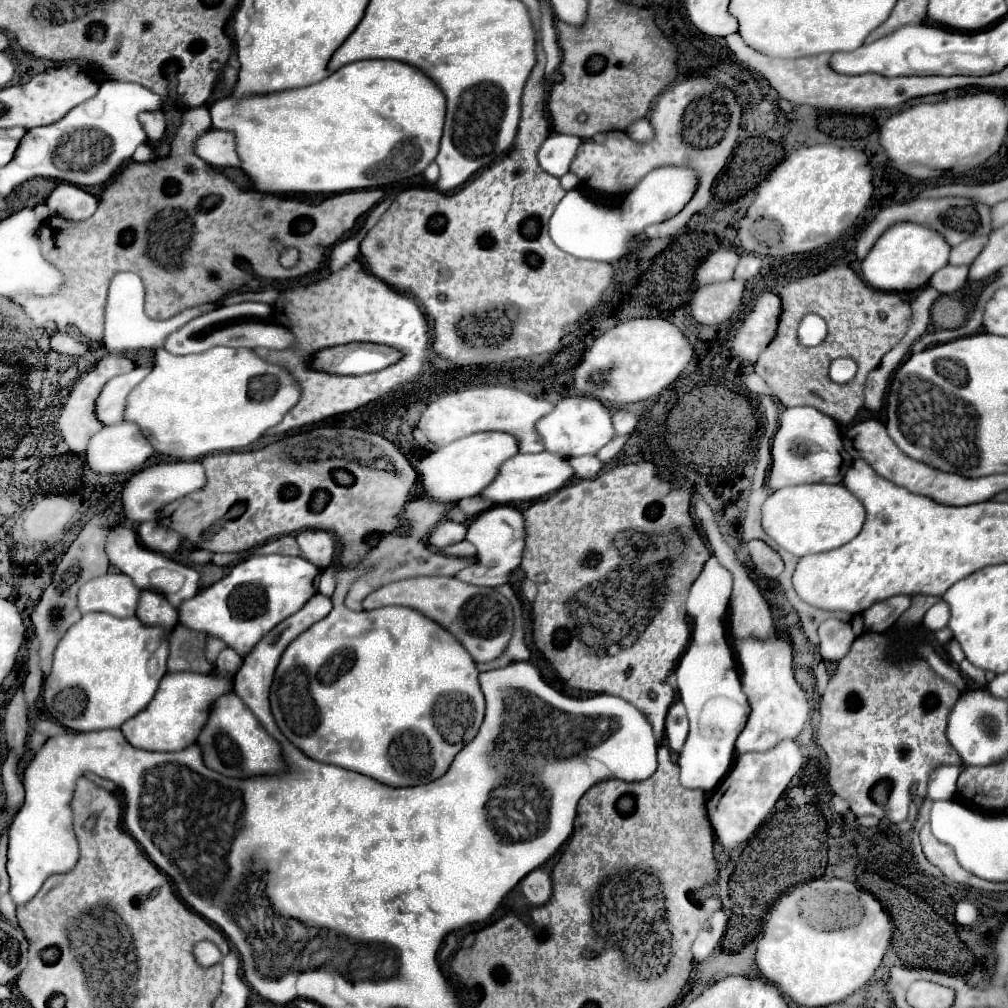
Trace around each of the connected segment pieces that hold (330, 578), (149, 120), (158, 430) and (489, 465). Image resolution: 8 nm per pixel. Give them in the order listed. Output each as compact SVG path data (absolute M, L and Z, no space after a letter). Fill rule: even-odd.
M330 565L326 571L322 571L322 579L320 579L318 592L326 593L328 597L332 597L334 589L336 589L336 567Z
M156 111L156 113L140 113L140 125L148 133L150 141L158 141L166 131L164 113L160 113L160 111Z
M214 347L200 355L170 355L164 349L156 351L154 367L146 379L130 391L126 397L126 415L124 421L138 423L142 435L150 439L150 445L156 453L180 459L194 461L212 453L238 451L258 441L266 429L278 425L282 417L296 405L300 399L300 387L292 375L278 367L262 361L250 349L232 349L232 347Z
M476 433L434 451L426 451L426 455L418 461L416 487L422 497L428 497L438 503L456 503L464 497L474 497L488 483L494 481L498 467L502 461L518 453L518 441L508 433Z

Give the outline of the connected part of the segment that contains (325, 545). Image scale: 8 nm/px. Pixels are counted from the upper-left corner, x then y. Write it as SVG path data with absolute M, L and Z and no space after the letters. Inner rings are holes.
M302 531L302 533L296 535L296 539L298 539L300 549L304 551L304 557L310 563L314 563L316 567L324 569L324 567L328 567L332 563L336 543L334 543L334 537L330 533L326 533L326 531ZM302 545L308 545L310 551L308 551L308 547L304 549Z

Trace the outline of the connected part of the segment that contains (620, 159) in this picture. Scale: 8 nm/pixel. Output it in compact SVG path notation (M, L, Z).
M686 77L680 79L676 85L672 85L668 91L664 91L652 113L650 113L650 125L654 127L654 139L650 143L634 143L632 139L628 139L628 135L624 131L610 131L606 133L604 143L594 143L594 141L582 141L576 159L572 161L570 171L574 175L578 175L578 179L582 183L586 183L590 189L602 193L602 195L620 195L620 193L630 193L634 189L634 185L640 183L640 179L644 175L648 175L648 171L652 171L654 167L666 167L666 165L678 165L678 167L690 167L696 175L698 175L698 187L696 193L692 195L690 203L668 221L668 237L678 235L688 219L702 211L710 201L712 201L712 183L716 179L716 175L724 169L732 149L738 143L738 129L740 129L740 117L742 117L742 107L740 103L728 103L724 107L732 107L732 121L728 119L728 123L722 129L722 141L718 141L714 147L706 147L706 149L696 149L690 147L684 137L682 137L682 129L684 129L684 111L686 107L696 101L696 99L736 99L734 93L726 87L720 87L716 83L714 77Z

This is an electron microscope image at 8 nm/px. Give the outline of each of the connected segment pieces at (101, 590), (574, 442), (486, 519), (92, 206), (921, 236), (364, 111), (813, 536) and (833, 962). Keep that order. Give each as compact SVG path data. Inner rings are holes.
M106 573L80 587L78 609L82 615L104 611L116 617L134 617L140 589L124 573Z
M564 397L556 403L550 415L538 419L538 437L544 443L544 449L550 453L558 453L562 457L576 457L576 455L594 455L602 449L612 437L614 427L610 419L610 411L592 397Z
M494 505L494 507L486 509L486 511L482 511L478 517L474 517L468 523L468 533L466 533L466 539L478 549L478 559L476 559L476 563L462 569L454 577L458 577L458 579L464 577L464 581L476 581L476 585L484 585L484 587L498 587L498 585L508 583L510 573L520 565L522 551L524 551L524 537L526 537L526 533L524 533L524 517L514 505Z
M60 181L46 199L46 205L50 207L52 215L62 215L72 221L84 221L96 211L98 199L78 185Z
M898 223L876 241L876 245L862 261L862 281L872 289L884 293L916 291L928 283L932 273L936 273L948 263L948 255L950 245L936 231L930 231L928 227L918 223Z
M378 59L348 63L324 81L308 87L266 95L244 95L242 99L230 95L218 99L210 107L210 115L212 129L234 133L242 171L258 193L344 193L396 183L422 173L438 155L446 97L420 69L400 61Z
M794 485L774 491L762 505L762 529L796 557L824 553L854 539L864 523L862 503L844 485Z
M782 893L766 917L762 937L756 947L756 965L760 973L774 983L794 1003L804 1007L824 1007L846 999L874 975L882 963L884 951L892 939L892 921L886 909L846 931L818 931L802 919L798 895Z

